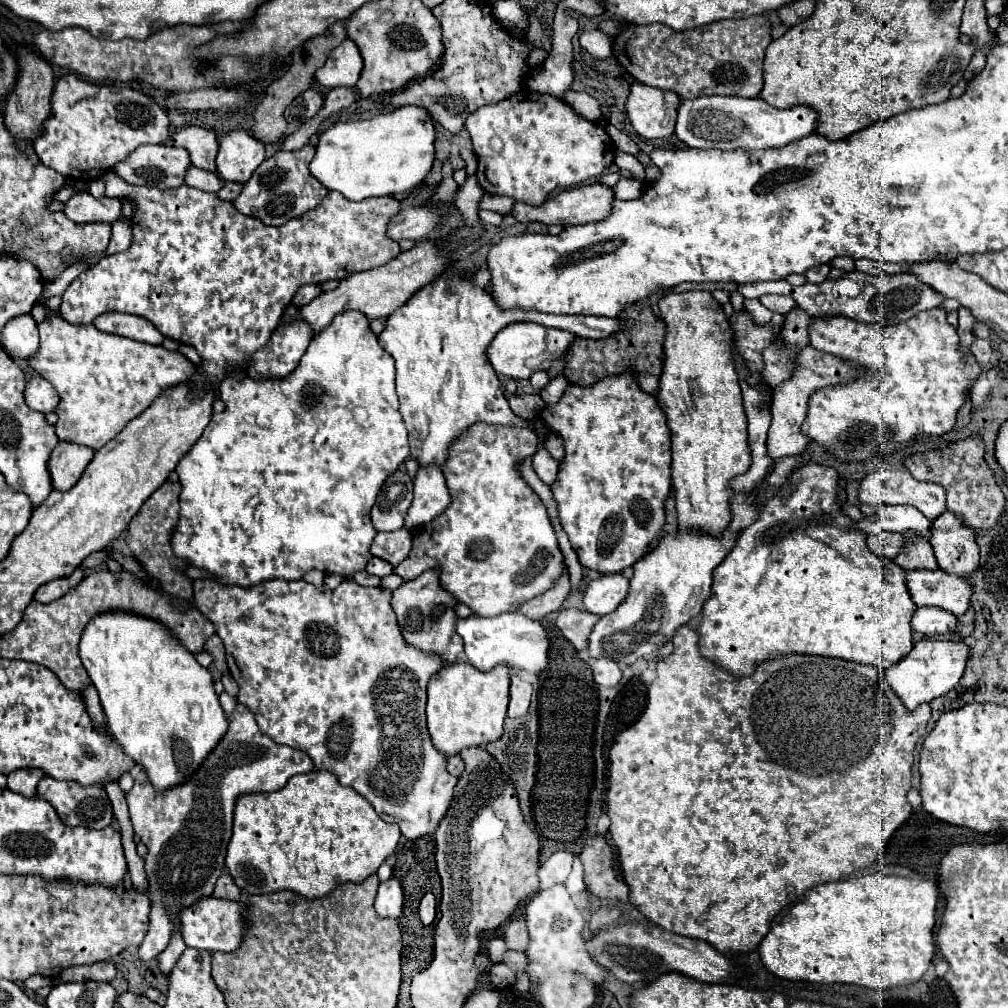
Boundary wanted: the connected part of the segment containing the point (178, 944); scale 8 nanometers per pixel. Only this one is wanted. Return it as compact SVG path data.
M175 936L171 942L173 942L173 944L169 944L169 946L165 948L165 952L161 952L161 954L157 956L157 962L159 962L159 970L161 970L161 974L169 974L169 972L173 970L173 966L177 964L179 956L183 954L183 950L187 948L181 936Z

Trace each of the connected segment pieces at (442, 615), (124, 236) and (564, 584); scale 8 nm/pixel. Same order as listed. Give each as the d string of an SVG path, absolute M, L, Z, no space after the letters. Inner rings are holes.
M437 568L425 570L415 580L401 584L397 590L393 590L391 598L391 606L397 614L397 622L401 634L405 636L405 642L409 642L409 646L415 646L417 650L423 650L425 654L437 654L445 664L453 664L457 656L463 652L461 638L455 632L455 604L457 602L453 600L453 596L449 596L449 592L445 592L439 586Z
M127 220L113 222L111 239L107 246L107 254L125 252L127 246L132 242L132 228Z
M565 566L563 572L561 572L561 576L557 578L557 584L553 584L553 588L547 590L545 594L539 594L537 598L525 602L519 608L519 612L525 614L531 620L541 620L547 614L557 612L561 608L561 604L567 600L569 592L571 592L571 582L569 582L569 570Z

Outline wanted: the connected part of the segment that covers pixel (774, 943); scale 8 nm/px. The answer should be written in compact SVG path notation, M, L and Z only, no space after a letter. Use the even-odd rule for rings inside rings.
M869 874L849 880L837 880L837 882L825 882L817 884L811 890L809 900L801 900L785 910L781 910L767 932L767 936L759 944L759 956L765 964L765 968L775 974L777 978L783 980L803 980L803 982L815 982L815 984L855 984L855 986L865 986L865 988L893 988L893 986L905 986L921 980L921 976L927 972L933 956L935 956L935 942L933 942L933 926L935 926L935 906L937 906L937 886L931 880L911 880L911 878L901 878L901 876L889 876L889 874Z

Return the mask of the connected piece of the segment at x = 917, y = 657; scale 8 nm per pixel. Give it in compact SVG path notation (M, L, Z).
M923 638L915 642L913 650L901 662L893 664L889 670L883 672L883 680L899 696L905 710L913 710L915 706L931 702L949 692L961 680L967 658L969 658L969 646L961 640L949 642L949 640Z

